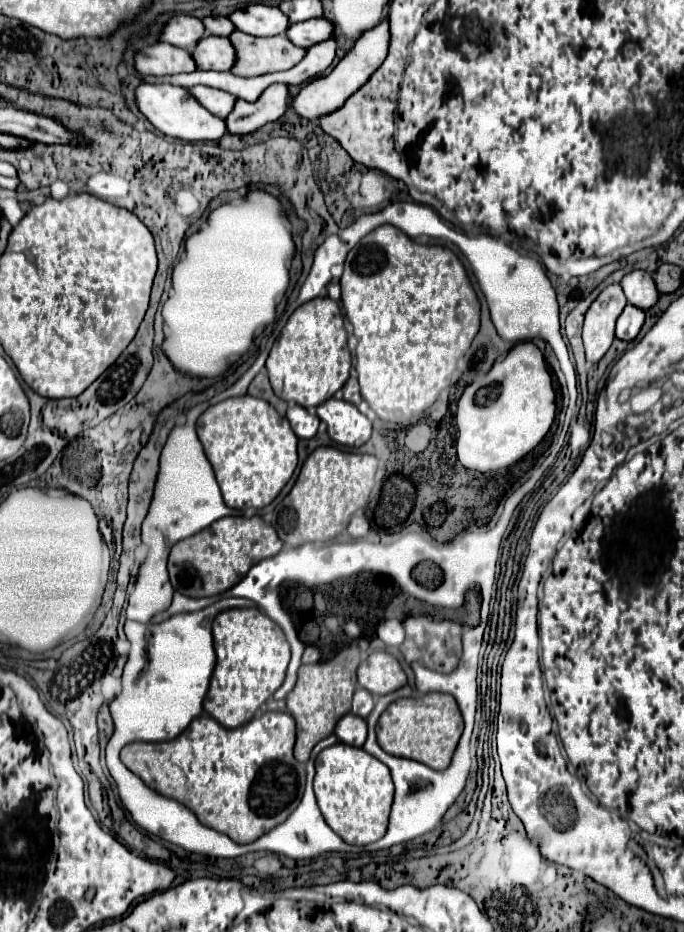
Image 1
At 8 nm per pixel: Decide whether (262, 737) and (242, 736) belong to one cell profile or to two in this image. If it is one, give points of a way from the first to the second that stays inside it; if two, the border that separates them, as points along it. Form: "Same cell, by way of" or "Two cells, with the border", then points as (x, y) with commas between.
Same cell, by way of (252, 737)

